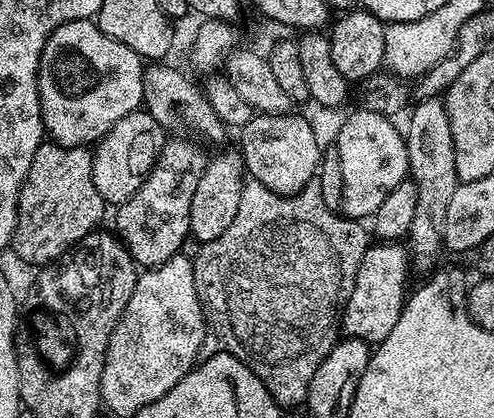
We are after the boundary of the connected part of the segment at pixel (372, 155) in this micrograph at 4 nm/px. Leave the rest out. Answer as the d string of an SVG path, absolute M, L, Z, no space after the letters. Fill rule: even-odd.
M357 109L353 115L349 114L344 120L341 132L334 146L338 149L338 158L342 160L342 211L349 219L364 221L375 216L376 210L390 197L390 193L398 184L409 178L408 147L404 144L404 135L395 127L393 120L378 112Z

